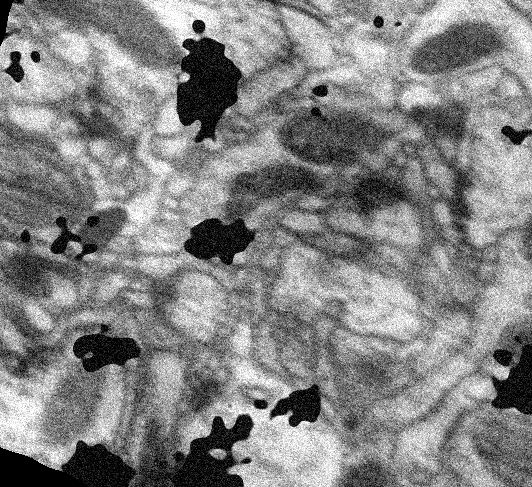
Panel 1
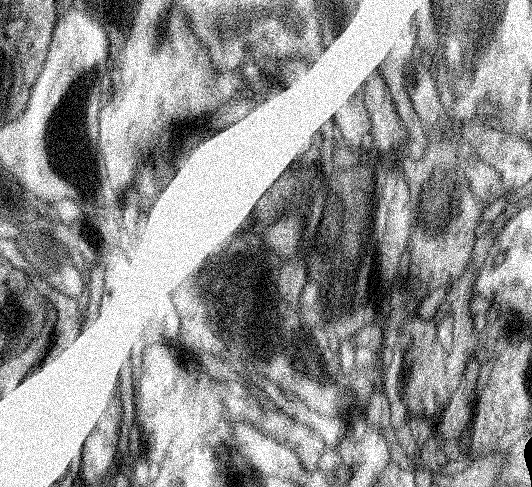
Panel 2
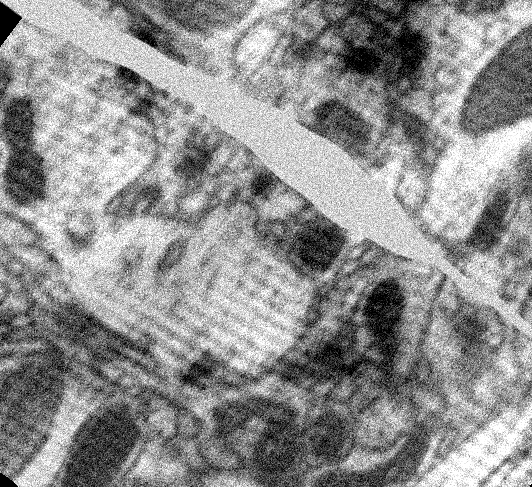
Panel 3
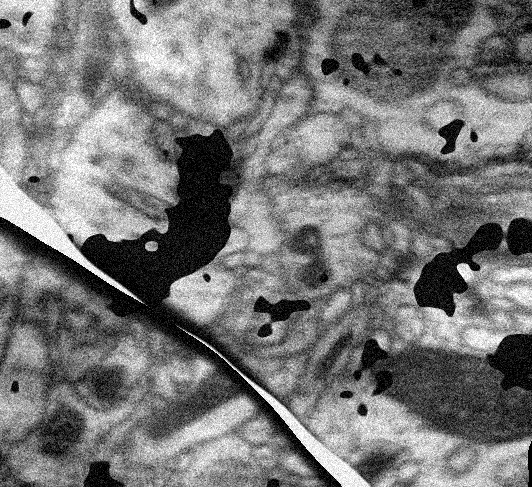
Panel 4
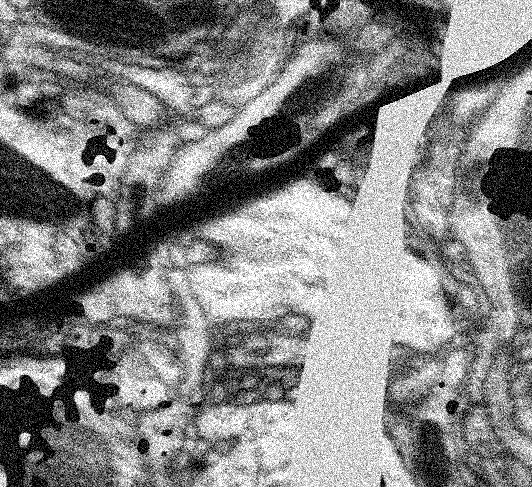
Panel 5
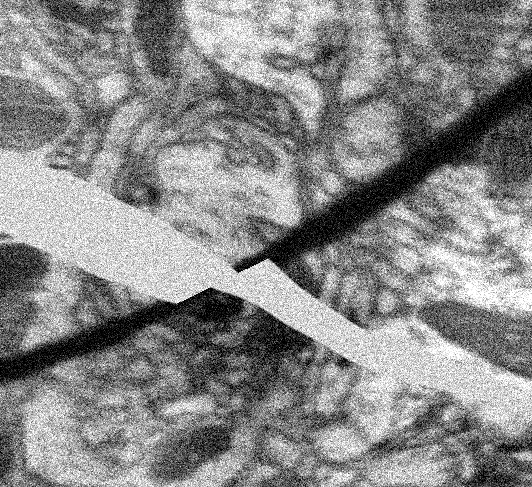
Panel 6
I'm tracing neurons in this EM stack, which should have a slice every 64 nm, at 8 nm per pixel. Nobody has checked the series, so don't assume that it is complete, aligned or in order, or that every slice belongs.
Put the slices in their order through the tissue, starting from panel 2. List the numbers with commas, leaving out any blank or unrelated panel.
2, 1, 6, 5, 4, 3

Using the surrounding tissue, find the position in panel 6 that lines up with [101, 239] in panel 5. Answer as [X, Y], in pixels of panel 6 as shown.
[397, 282]

